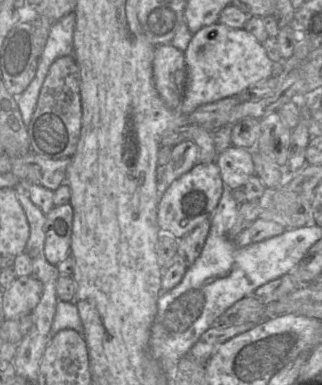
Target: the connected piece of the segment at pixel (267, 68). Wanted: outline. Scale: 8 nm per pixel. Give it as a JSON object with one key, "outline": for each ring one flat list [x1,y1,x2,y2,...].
{"outline":[[216,22,192,35,184,51,187,82,179,110,191,114,201,105,227,97,237,97,250,85,273,75,274,62,269,59,261,42,243,28,230,28]]}

